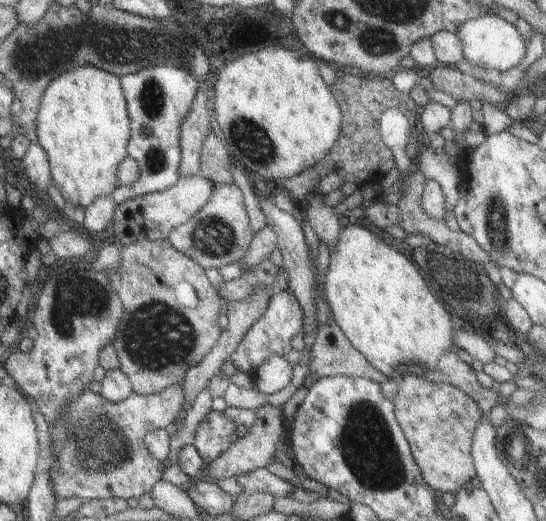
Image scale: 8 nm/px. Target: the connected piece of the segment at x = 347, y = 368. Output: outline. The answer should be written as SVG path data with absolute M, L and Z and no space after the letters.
M334 318L327 320L323 326L320 326L320 331L317 333L316 341L311 346L312 359L310 360L309 369L312 378L315 380L324 378L325 376L347 375L359 378L367 378L375 380L377 384L383 384L387 380L394 380L393 376L386 376L371 365L367 360L367 356L362 354L350 341L345 332L339 328L339 324Z

